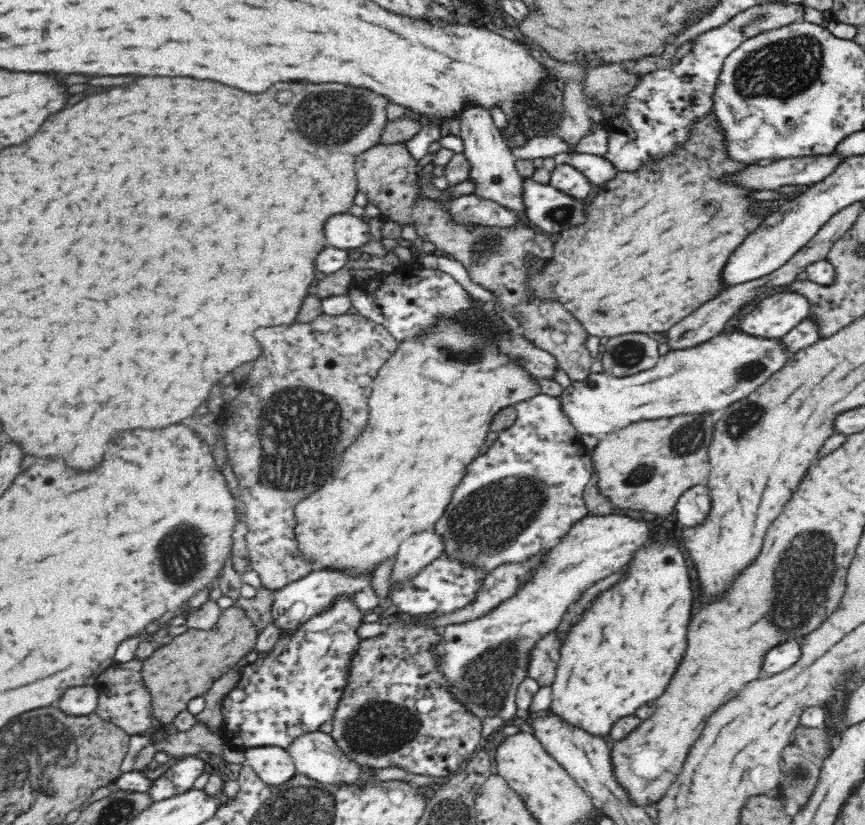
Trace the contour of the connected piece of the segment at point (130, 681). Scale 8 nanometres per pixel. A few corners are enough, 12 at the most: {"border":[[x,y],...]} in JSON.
{"border":[[142,661],[100,674],[95,713],[129,735],[154,724]]}

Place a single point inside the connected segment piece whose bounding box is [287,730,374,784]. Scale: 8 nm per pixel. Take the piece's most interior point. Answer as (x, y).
(315, 754)

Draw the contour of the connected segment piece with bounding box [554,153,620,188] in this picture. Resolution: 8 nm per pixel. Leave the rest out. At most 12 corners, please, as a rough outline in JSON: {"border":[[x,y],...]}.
{"border":[[556,154],[557,165],[572,166],[592,187],[620,171],[606,156]]}

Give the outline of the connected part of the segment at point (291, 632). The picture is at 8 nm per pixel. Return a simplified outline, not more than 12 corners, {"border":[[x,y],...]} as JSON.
{"border":[[312,570],[274,590],[271,623],[294,638],[338,597],[366,614],[378,597],[370,577]]}

